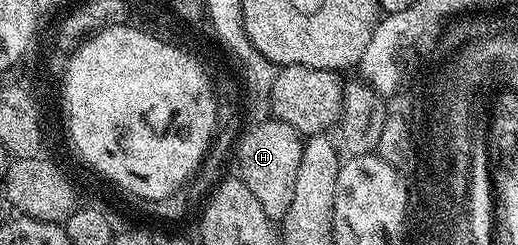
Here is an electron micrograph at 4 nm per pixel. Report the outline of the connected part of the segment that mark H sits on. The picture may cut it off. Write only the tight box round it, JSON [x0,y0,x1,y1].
[237,118,304,221]

